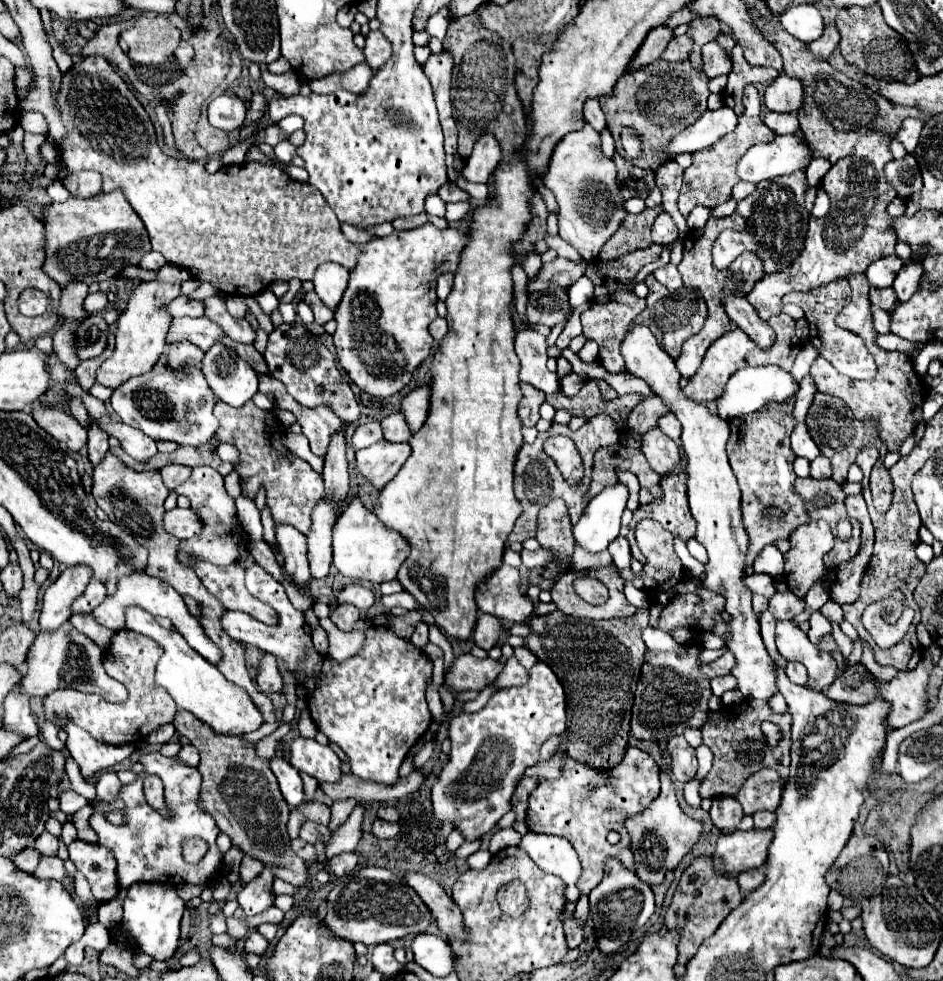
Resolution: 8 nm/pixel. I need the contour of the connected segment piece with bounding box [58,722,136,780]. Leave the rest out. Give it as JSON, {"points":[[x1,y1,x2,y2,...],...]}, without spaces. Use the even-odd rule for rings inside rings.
{"points":[[60,722,58,726,68,732,66,748,70,750,72,758,78,762,84,780,90,780,100,770,106,770,122,762,136,750,134,744,122,744,122,748,110,748,110,744,102,744,100,740,94,740,84,728,70,722]]}

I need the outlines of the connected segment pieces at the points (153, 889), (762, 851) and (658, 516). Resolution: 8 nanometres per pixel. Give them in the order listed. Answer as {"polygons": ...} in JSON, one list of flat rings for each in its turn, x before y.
{"polygons":[[[140,882,132,884,124,900,124,918,122,924,128,928,138,948,152,956,154,960,170,960,178,948,180,940,180,918,186,910,184,900,176,894,174,886,158,882]],[[748,830,730,832,718,838,716,852,712,856,714,866,724,874,740,874,746,870,762,868,768,858,768,846,774,832,768,830]],[[682,454,680,468,672,476,664,476,660,482,662,488,662,498,652,500,650,504,640,506,634,512,634,518,630,522,630,534,634,534,636,524,642,518,652,518,658,520,672,536,680,540,690,540,694,538,694,518,688,508,686,500,686,460]]]}

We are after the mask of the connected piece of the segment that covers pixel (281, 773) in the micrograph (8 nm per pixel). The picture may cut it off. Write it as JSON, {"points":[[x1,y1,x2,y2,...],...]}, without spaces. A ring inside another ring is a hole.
{"points":[[282,744,276,746,276,754,274,754,274,758,270,760,270,768,272,768,274,776,278,778,282,796,286,798,288,806,294,808,294,806,302,804,302,800,304,800,302,778,300,778,298,770,292,768,292,766,288,764,288,760,284,758,284,746,282,746]]}

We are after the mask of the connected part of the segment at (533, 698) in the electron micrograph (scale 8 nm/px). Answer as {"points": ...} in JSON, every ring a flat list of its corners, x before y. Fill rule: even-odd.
{"points":[[536,662,530,668,528,684,518,688,502,688,488,700,488,704,482,710,474,714,460,714,450,720,448,730,452,742,450,758,442,774,438,776,438,782,432,788,436,818,440,822,444,820,454,822,454,826,462,830,466,840,474,840,488,834,496,826,496,822,512,808,510,798,514,794,514,788,524,776,524,770,540,760,540,746,544,744,544,740,552,734,564,734,564,730,566,730,564,688,548,664]]}

